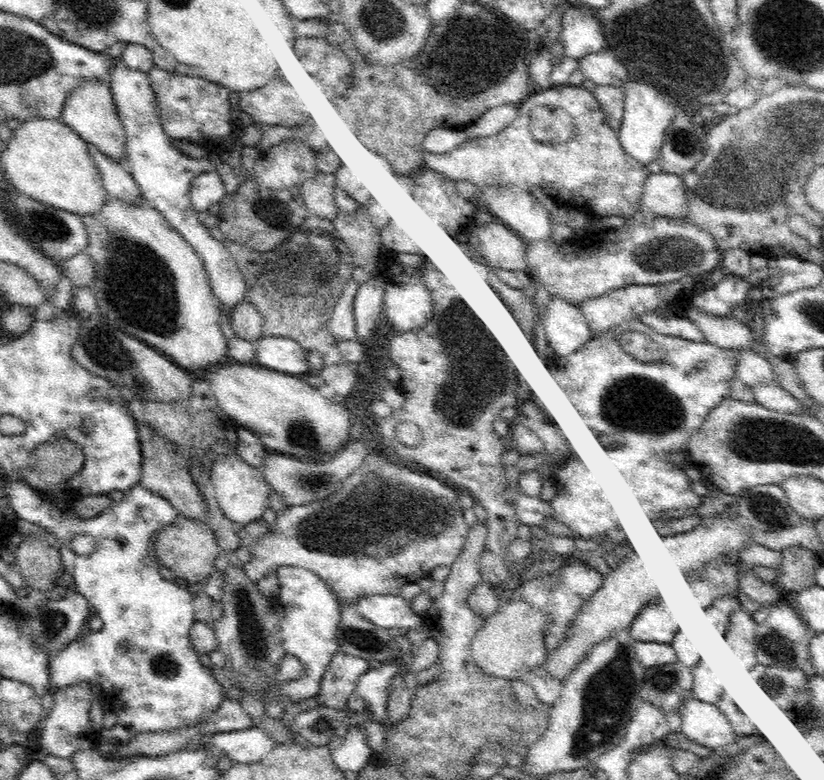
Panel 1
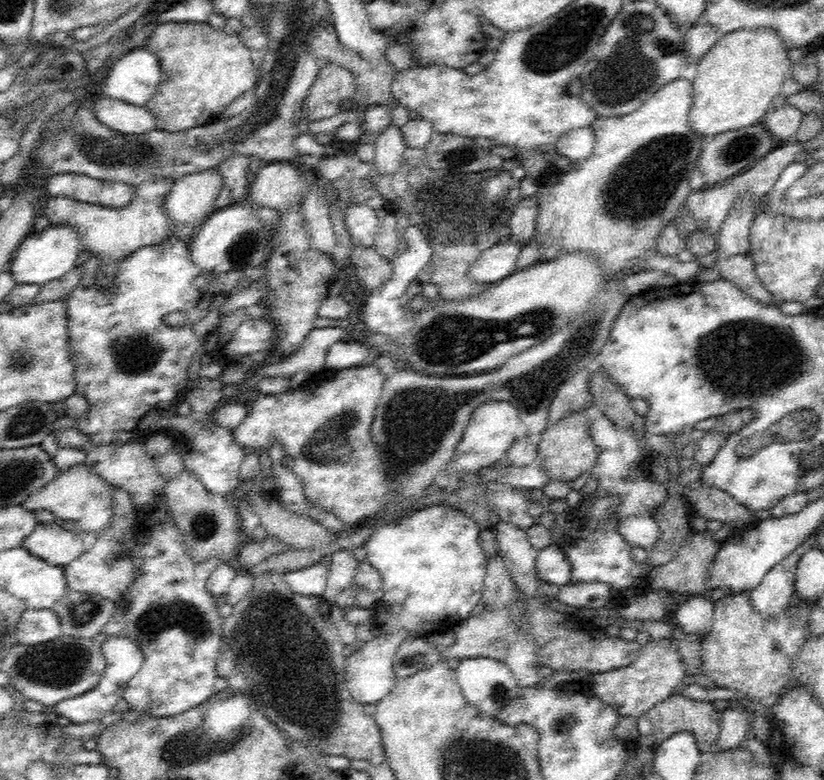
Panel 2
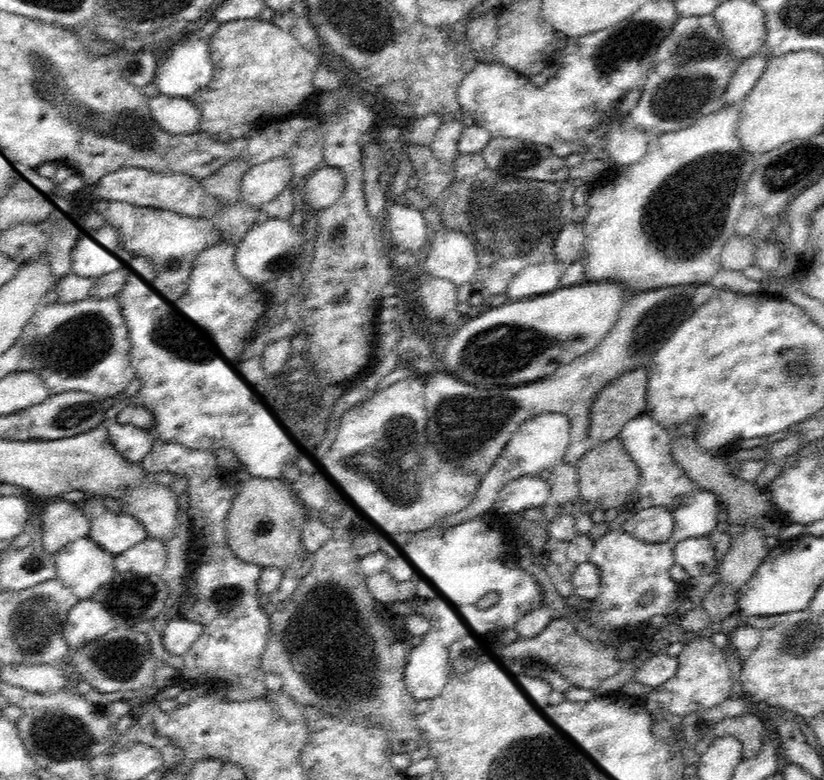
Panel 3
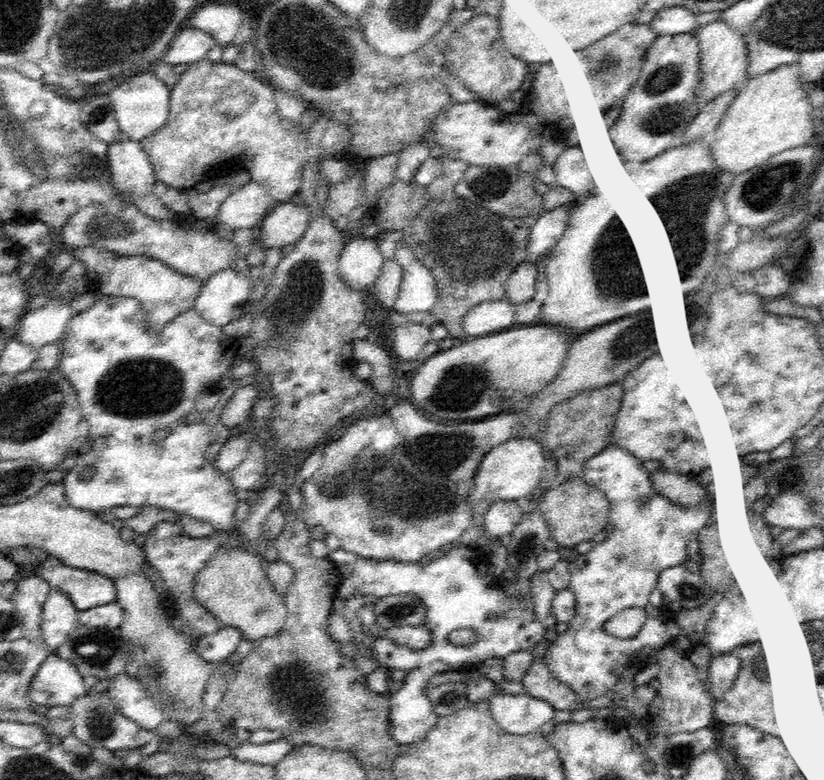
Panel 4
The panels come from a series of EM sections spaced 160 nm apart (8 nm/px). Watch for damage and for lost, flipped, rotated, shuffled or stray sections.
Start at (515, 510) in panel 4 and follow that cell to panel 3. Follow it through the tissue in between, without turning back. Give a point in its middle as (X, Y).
(527, 492)

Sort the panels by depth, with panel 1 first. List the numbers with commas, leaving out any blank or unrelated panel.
1, 4, 3, 2

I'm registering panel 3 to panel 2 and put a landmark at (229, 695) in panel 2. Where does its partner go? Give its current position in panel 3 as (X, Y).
(277, 693)

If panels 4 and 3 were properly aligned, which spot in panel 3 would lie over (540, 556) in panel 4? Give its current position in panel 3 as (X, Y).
(564, 525)

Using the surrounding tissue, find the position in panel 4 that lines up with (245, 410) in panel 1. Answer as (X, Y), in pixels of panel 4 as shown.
(513, 378)

